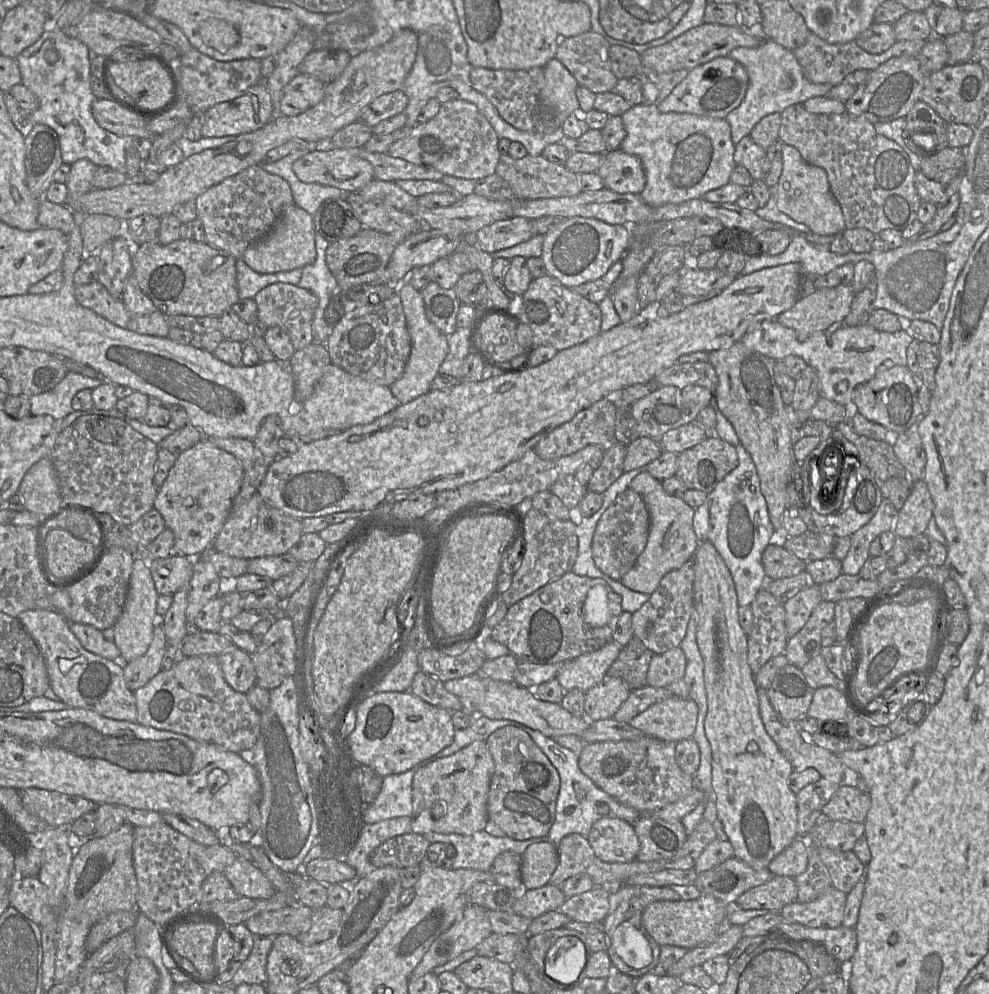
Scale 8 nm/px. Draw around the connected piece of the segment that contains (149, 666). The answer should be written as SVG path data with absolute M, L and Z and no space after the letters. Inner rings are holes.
M154 619L153 638L146 653L133 661L123 663L124 678L127 687L132 692L135 692L139 688L145 686L154 676L156 676L161 670L163 670L162 660L165 654L166 654L166 636L164 633L164 629L162 625L155 626L155 619Z

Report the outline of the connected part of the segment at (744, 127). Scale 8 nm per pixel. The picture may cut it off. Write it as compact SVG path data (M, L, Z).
M763 38L760 45L754 48L737 47L728 56L742 64L749 77L743 101L725 117L730 125L731 139L735 145L743 137L750 135L753 127L766 115L781 114L787 107L803 104L812 97L827 96L833 87L830 84L814 84L808 81L794 53L768 38Z

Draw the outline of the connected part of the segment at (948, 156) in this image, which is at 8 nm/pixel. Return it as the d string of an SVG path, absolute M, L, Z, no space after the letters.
M946 147L920 159L920 171L926 178L947 186L962 174L964 155L962 148Z

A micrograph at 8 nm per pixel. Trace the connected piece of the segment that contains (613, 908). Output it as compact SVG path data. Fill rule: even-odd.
M618 885L611 888L610 911L603 921L602 930L607 937L607 954L612 962L614 972L640 978L656 967L661 946L644 928L642 913L653 902L678 900L681 900L680 896L669 886Z

